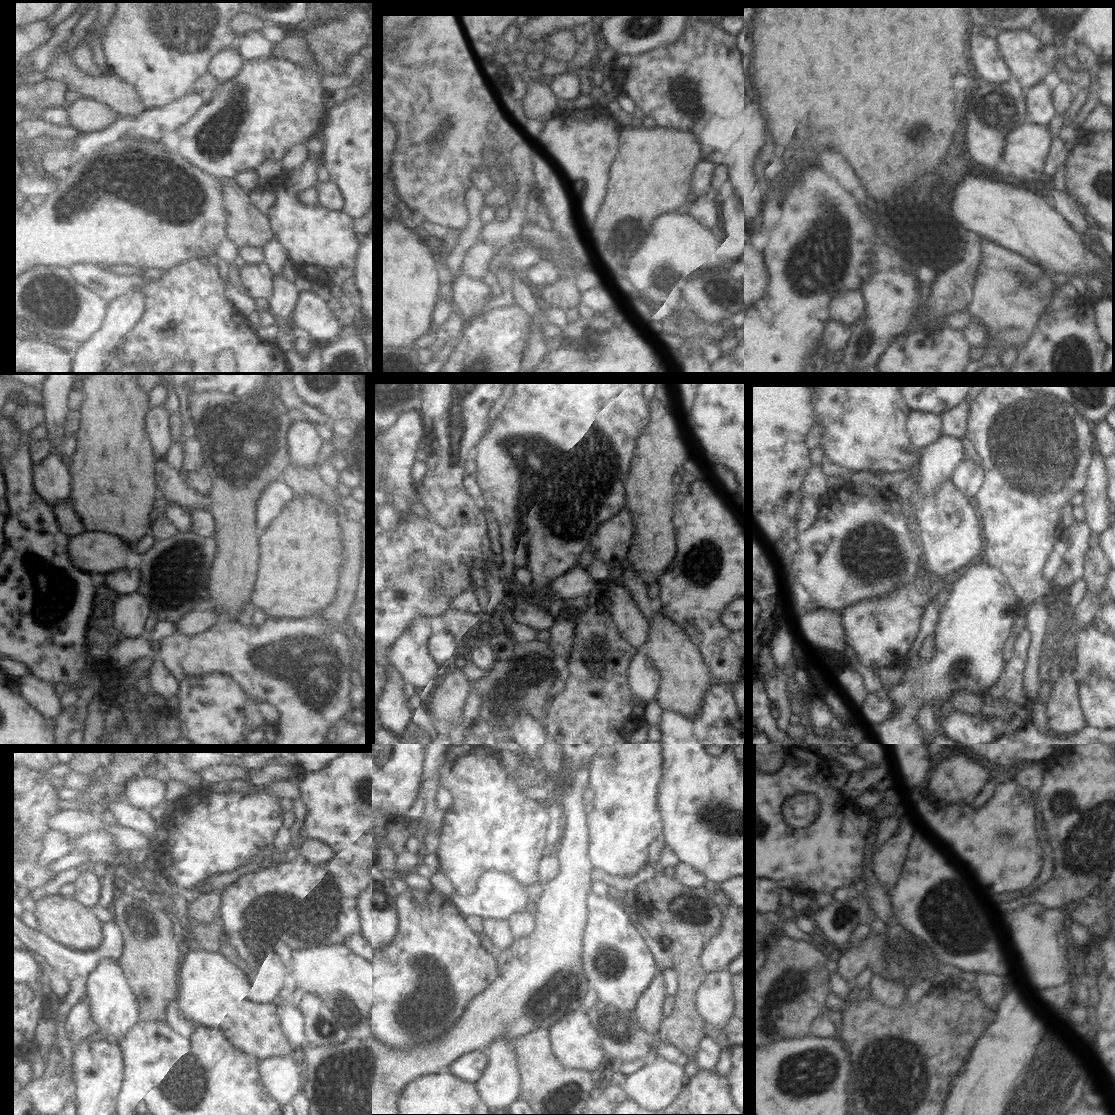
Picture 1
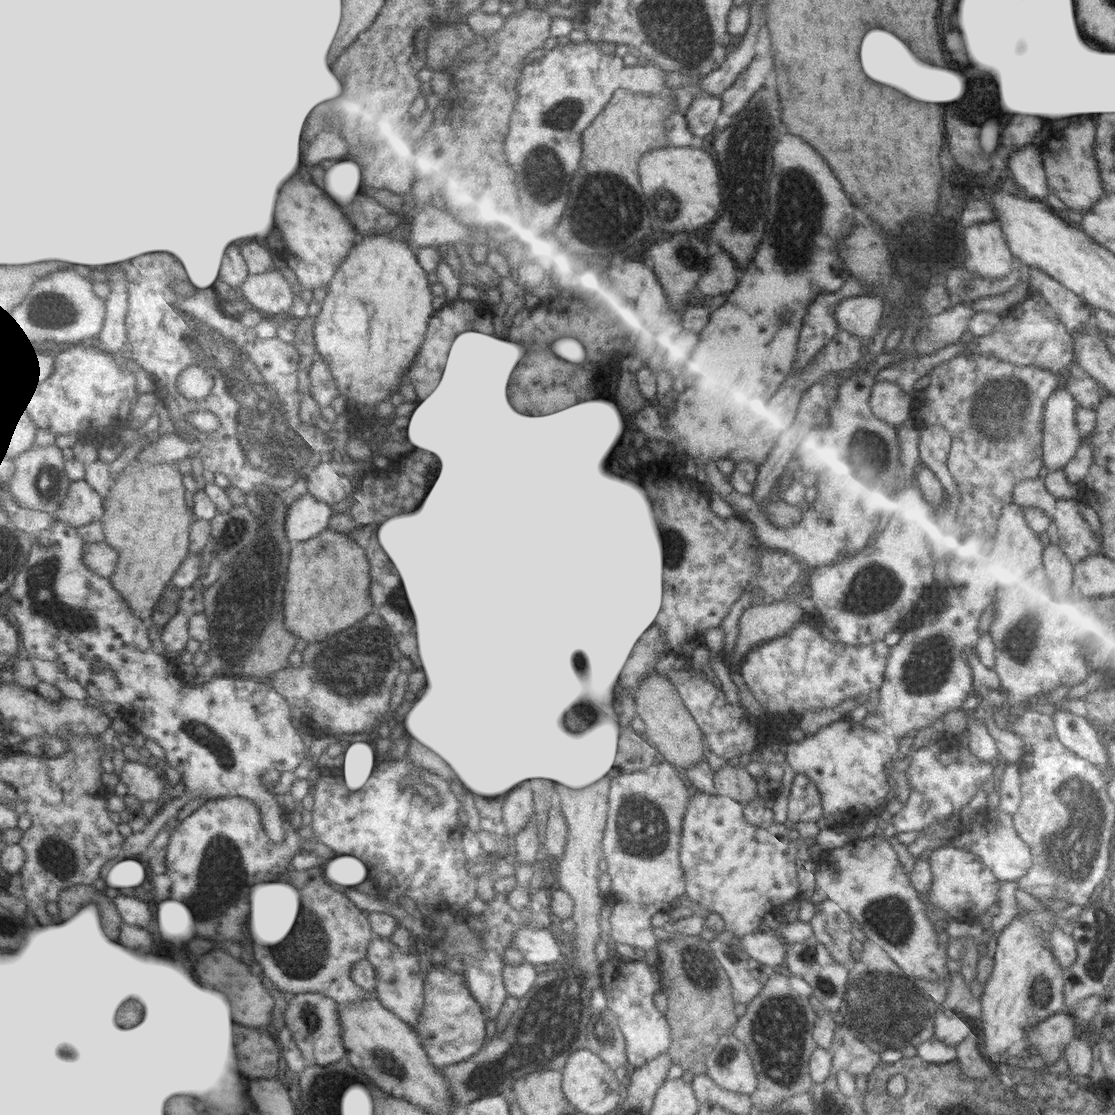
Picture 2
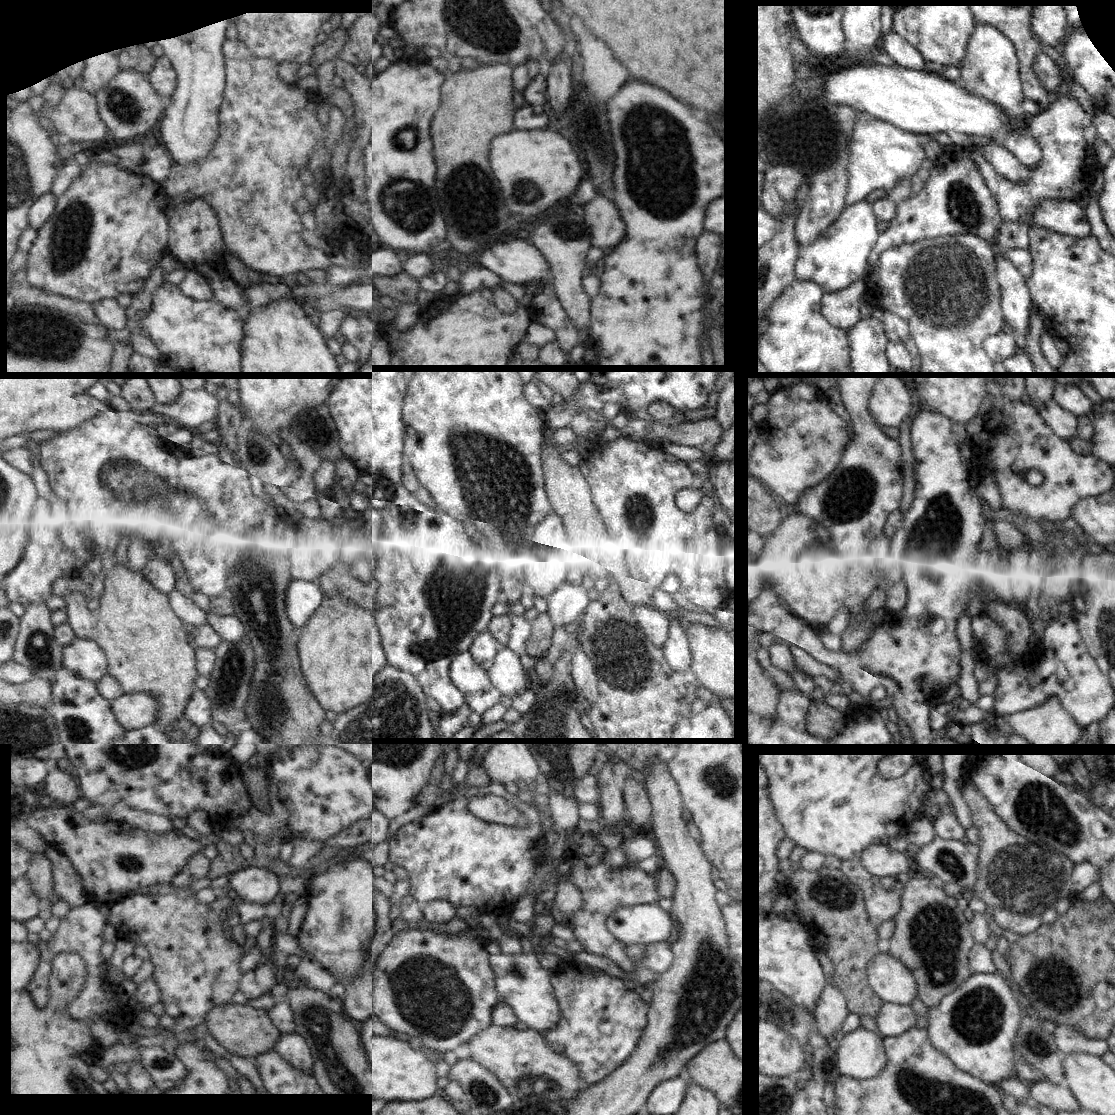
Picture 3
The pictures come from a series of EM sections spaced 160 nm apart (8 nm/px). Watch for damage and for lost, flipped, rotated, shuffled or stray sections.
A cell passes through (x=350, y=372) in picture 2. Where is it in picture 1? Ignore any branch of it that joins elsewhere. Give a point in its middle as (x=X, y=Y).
(x=395, y=286)

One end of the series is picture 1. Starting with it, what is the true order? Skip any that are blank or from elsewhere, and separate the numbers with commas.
1, 3, 2

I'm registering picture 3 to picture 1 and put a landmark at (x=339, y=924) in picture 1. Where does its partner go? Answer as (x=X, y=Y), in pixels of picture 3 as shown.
(x=473, y=1000)

